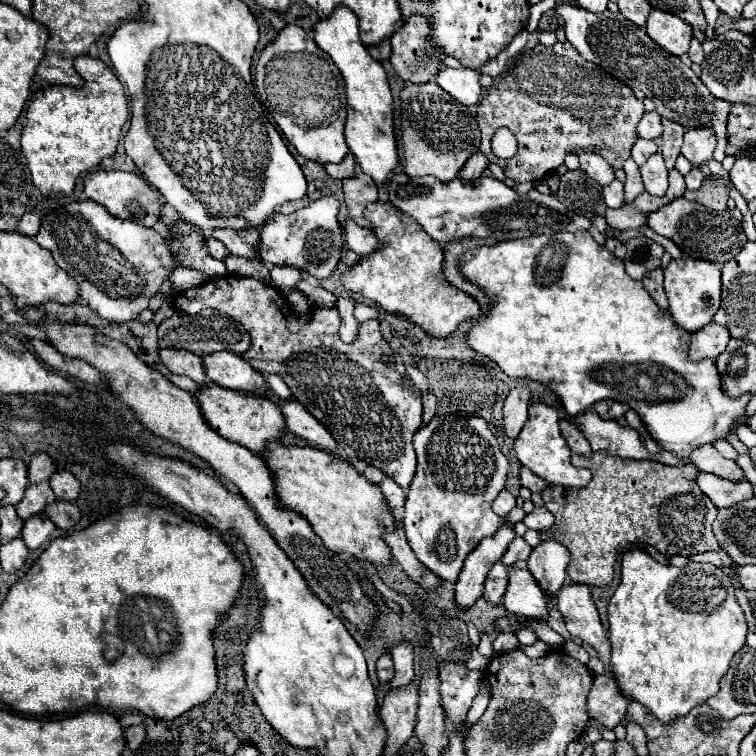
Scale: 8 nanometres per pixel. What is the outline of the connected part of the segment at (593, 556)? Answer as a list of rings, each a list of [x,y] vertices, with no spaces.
[[[604,451],[572,455],[572,465],[590,469],[592,481],[580,489],[548,485],[542,499],[554,515],[554,527],[540,531],[542,541],[556,539],[568,547],[570,581],[590,587],[610,585],[618,555],[636,543],[652,545],[666,557],[720,549],[712,533],[716,507],[696,487],[694,477],[698,471],[692,465],[668,467],[656,461],[622,459]]]

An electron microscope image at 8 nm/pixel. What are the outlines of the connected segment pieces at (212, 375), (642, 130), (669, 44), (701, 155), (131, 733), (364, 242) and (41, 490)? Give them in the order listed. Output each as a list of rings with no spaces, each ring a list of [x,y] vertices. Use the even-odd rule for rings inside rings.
[[[220,351],[220,353],[204,353],[200,355],[204,361],[204,371],[208,373],[208,379],[214,383],[236,389],[236,391],[248,391],[254,395],[262,395],[268,389],[268,383],[264,381],[262,373],[258,373],[254,367],[250,367],[240,355]]]
[[[656,111],[654,113],[644,113],[636,131],[638,131],[638,137],[642,137],[642,139],[658,139],[662,135],[660,115]]]
[[[660,9],[650,13],[646,21],[646,33],[652,41],[656,41],[672,55],[686,53],[692,39],[692,27],[686,21],[680,21],[680,17],[664,13]]]
[[[696,127],[684,133],[684,145],[682,155],[694,165],[706,165],[712,159],[716,147],[716,135],[712,127]]]
[[[132,725],[126,729],[126,747],[136,749],[144,741],[144,725]]]
[[[352,219],[344,221],[344,243],[350,251],[358,255],[370,255],[372,251],[378,249],[376,235],[370,229],[358,227]]]
[[[48,481],[40,483],[40,485],[28,485],[24,499],[16,505],[16,511],[22,519],[28,519],[28,517],[44,511],[44,507],[52,501],[56,501],[56,497],[54,497]]]

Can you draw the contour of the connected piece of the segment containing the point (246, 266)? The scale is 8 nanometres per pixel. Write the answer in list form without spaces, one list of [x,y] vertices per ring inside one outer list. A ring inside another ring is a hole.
[[[228,255],[226,257],[226,269],[232,275],[240,275],[240,277],[256,277],[260,281],[270,281],[270,269],[262,263],[262,261],[252,261],[252,259],[244,259],[244,257],[236,257],[236,255]]]

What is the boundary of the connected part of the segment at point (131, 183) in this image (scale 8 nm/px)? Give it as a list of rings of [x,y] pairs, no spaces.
[[[94,171],[84,179],[84,193],[88,199],[104,205],[114,217],[128,219],[144,227],[152,227],[160,219],[160,201],[156,191],[138,175],[128,171]]]

